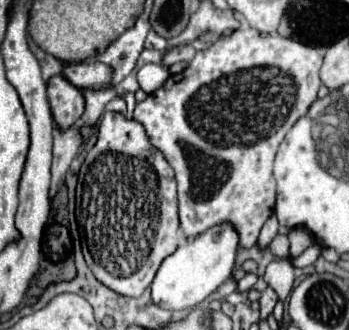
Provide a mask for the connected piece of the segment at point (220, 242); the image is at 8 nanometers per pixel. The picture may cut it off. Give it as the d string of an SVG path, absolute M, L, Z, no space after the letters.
M220 224L220 228L214 226L208 232L196 236L192 242L188 240L174 254L166 256L164 262L160 264L150 284L152 302L164 310L182 310L200 304L222 282L230 278L236 260L236 248L238 248L238 234L230 224Z

